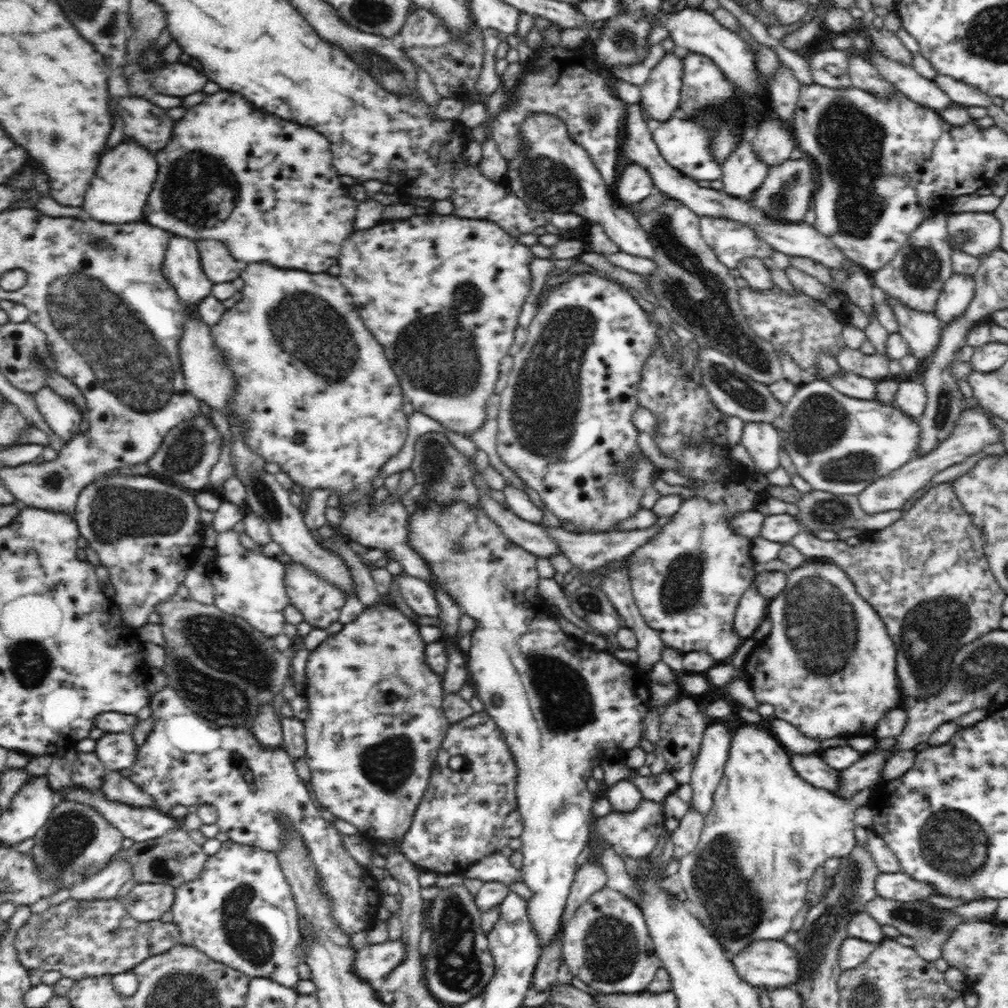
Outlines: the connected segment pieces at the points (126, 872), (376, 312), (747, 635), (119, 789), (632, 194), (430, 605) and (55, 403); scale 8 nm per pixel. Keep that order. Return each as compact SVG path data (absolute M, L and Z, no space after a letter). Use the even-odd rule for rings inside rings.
M127 860L109 862L94 876L76 882L68 889L72 900L104 900L118 897L120 888L132 878L132 863Z
M412 215L407 219L381 221L380 224L367 230L357 230L342 244L340 257L337 259L340 266L340 282L352 294L357 310L360 310L362 320L366 322L368 330L376 340L382 344L389 357L392 369L395 371L404 400L410 402L415 412L420 412L438 421L446 429L468 437L470 433L478 430L487 421L486 403L494 394L495 384L499 379L499 365L501 358L509 354L514 333L518 324L518 317L530 295L532 274L530 262L534 260L530 247L518 242L516 236L508 234L495 222L476 220L474 218L460 218L450 215Z
M755 583L742 594L733 622L735 633L742 638L742 641L752 638L754 631L767 618L769 601L758 592Z
M109 771L102 782L102 793L108 800L137 807L152 807L153 800L130 778L124 778L118 771Z
M635 162L624 169L613 188L616 188L616 196L625 206L632 206L657 191L648 171Z
M406 574L393 576L392 579L396 581L400 596L404 598L404 602L412 608L415 614L439 618L439 602L428 583Z
M50 387L41 388L33 395L43 419L62 442L68 442L77 434L78 425L82 422L82 411L74 401L60 396Z

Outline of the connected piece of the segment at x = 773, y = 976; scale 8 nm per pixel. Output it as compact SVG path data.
M782 939L780 941L752 942L752 946L743 948L739 953L729 955L736 972L752 986L764 986L766 989L778 989L794 985L802 972L800 961L794 946Z

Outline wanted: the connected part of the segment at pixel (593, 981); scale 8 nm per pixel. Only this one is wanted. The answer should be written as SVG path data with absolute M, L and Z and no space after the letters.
M609 889L592 894L567 920L562 958L570 972L600 995L645 992L661 967L641 910L632 899Z

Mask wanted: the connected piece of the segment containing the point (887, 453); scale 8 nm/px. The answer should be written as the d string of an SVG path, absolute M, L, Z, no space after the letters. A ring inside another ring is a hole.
M816 379L800 386L794 396L785 404L783 413L783 440L785 450L812 491L828 492L834 495L860 494L868 484L886 477L893 470L903 467L912 460L912 452L919 446L921 427L918 420L908 416L900 408L874 400L850 398L838 392L829 382Z

